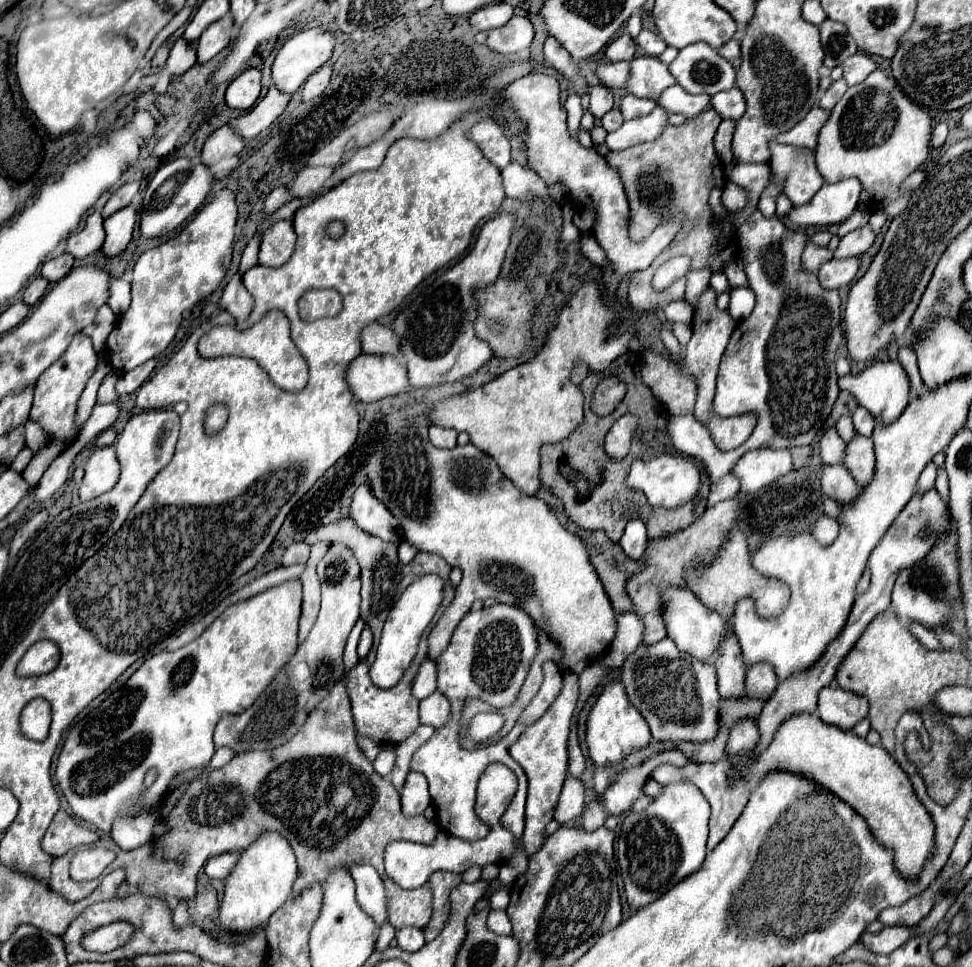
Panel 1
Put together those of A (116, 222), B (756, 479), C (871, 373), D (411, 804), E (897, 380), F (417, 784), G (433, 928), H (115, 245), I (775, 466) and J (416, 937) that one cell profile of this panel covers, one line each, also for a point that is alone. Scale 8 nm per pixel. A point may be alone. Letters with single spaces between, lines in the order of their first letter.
A H
B I
C E
D F
G
J

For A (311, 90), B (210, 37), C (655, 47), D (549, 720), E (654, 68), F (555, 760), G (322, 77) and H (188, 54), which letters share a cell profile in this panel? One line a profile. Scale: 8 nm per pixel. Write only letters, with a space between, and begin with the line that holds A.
A G
B
C
D F
E
H

